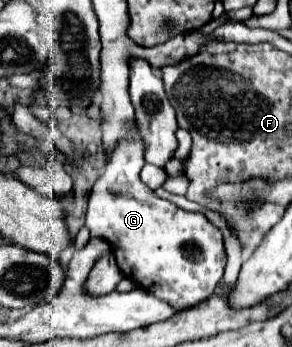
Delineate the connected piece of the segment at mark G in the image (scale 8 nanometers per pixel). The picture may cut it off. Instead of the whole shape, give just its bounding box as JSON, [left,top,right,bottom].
[85,120,227,310]

